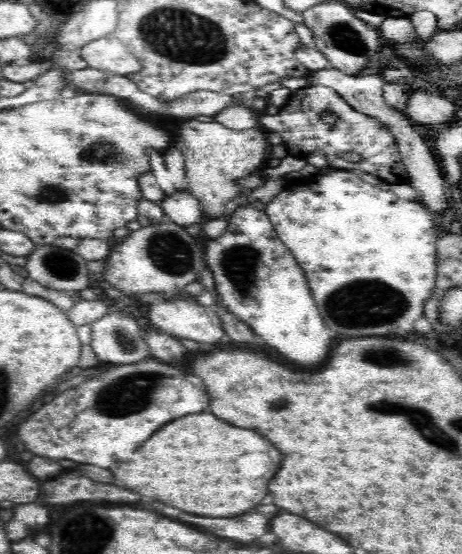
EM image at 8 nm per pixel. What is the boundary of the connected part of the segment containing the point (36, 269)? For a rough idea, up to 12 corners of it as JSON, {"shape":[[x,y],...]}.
{"shape":[[37,246],[28,278],[77,293],[92,287],[88,260],[72,249]]}

